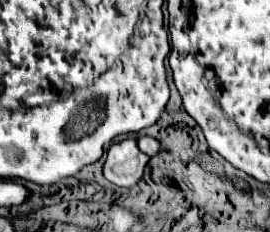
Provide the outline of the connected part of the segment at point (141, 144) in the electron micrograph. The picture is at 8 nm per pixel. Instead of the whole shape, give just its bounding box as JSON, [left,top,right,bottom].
[138,136,160,156]

